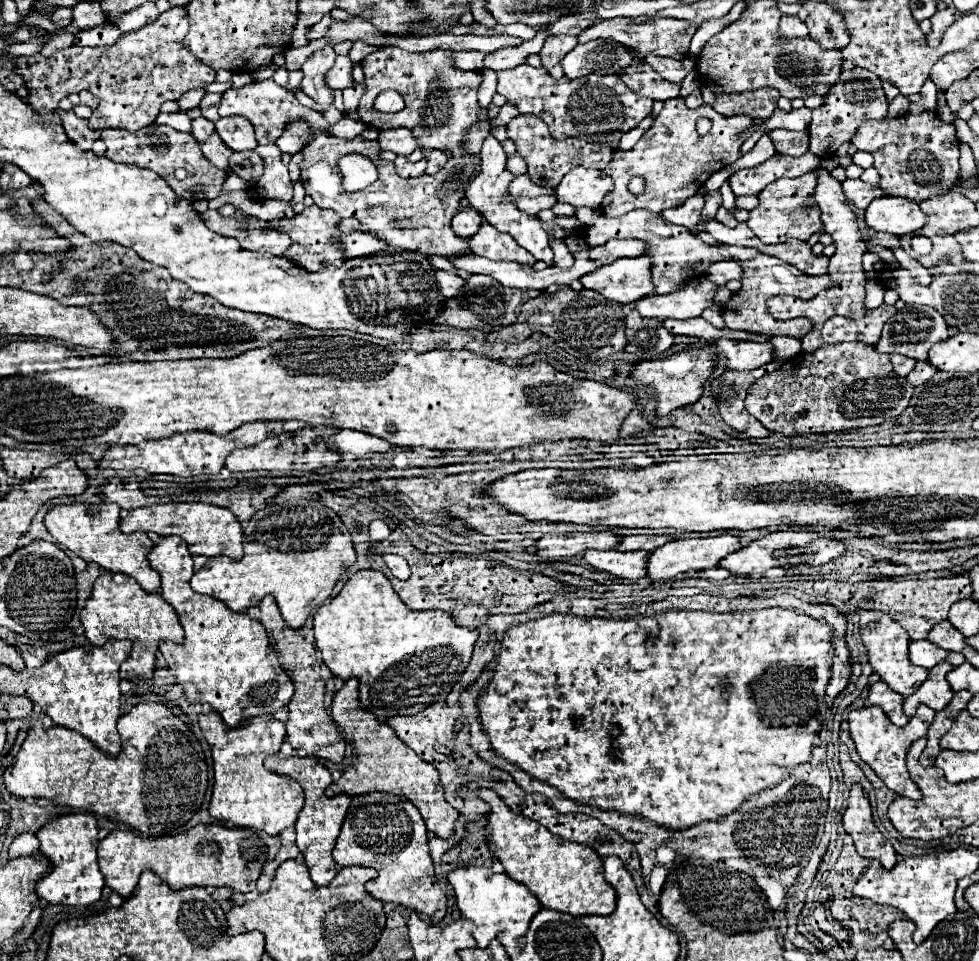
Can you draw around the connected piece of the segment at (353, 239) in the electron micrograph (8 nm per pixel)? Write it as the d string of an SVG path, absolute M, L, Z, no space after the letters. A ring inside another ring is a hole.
M355 230L351 234L339 234L339 244L343 244L345 248L345 256L347 258L357 258L357 256L371 256L371 254L379 254L379 252L394 252L395 248L387 246L385 242L373 238L367 232Z

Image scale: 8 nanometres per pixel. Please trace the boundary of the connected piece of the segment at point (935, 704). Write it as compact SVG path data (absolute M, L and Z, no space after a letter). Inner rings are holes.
M941 662L941 664L933 666L933 668L929 670L927 680L917 688L917 692L913 692L911 696L905 698L905 702L903 702L903 712L905 712L907 716L913 716L919 704L927 704L929 708L933 708L933 710L937 710L937 712L943 710L943 708L949 704L949 700L953 698L953 690L949 688L949 684L947 684L947 680L945 680L945 676L947 676L947 672L949 672L951 668L953 668L953 666L951 666L949 662Z

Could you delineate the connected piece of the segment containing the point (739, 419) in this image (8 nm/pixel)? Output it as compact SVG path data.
M783 360L779 362L769 362L757 370L749 370L749 372L735 372L735 370L725 370L721 376L711 380L711 396L715 398L717 406L719 406L719 414L725 420L725 424L729 424L733 430L747 434L751 438L765 438L771 432L765 430L761 426L761 422L757 422L757 418L749 416L749 412L745 410L745 394L747 388L761 376L777 370L783 364Z

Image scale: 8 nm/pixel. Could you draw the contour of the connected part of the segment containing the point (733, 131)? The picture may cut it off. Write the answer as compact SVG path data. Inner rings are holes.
M681 96L665 100L661 114L655 118L653 126L641 136L641 140L631 150L619 152L607 164L607 168L601 170L601 172L607 172L615 182L613 192L605 194L601 212L607 218L613 218L613 216L623 216L637 208L643 208L649 212L661 212L665 208L675 208L677 204L693 196L713 172L729 166L731 162L739 158L739 146L743 144L743 140L739 140L737 134L747 130L751 124L753 120L749 116L729 116L727 118L727 116L717 114L711 106L699 106L691 110L685 106ZM701 116L713 122L709 134L705 136L701 136L695 130L695 124ZM633 176L645 178L647 186L643 194L637 194L637 196L629 194L627 182Z

